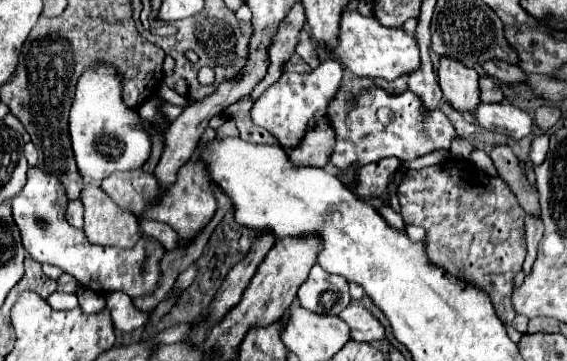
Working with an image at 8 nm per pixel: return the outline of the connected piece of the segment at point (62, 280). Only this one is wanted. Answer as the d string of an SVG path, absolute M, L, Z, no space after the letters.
M61 275L61 277L57 279L57 283L59 283L57 291L63 291L63 293L75 293L75 291L79 289L79 281L77 281L75 277L67 277L67 275Z

